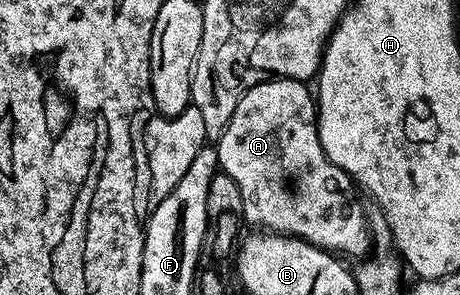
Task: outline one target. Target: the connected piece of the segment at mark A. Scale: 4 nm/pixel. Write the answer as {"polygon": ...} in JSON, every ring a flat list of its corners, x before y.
{"polygon":[[271,76,244,91,229,117,228,126,217,139,219,170,233,176,233,184,241,188,241,218,246,225,248,222,251,228,262,228,273,234,300,238,322,250,344,250,349,257,359,260,373,246,369,218,366,213,363,215,363,206,359,203,360,195,352,178,333,165,321,148,317,102,312,91,310,94,307,89,308,83]]}

